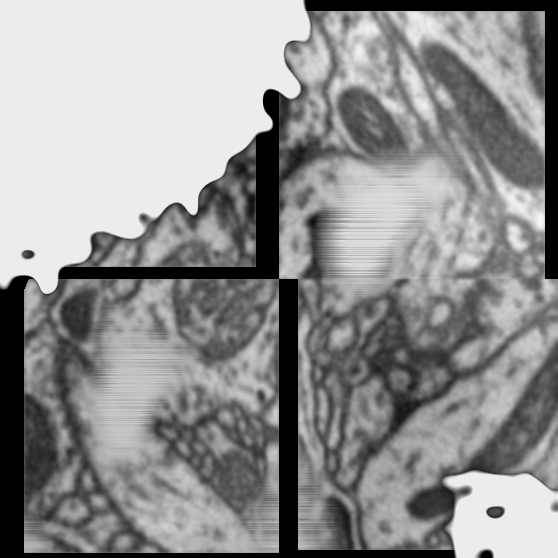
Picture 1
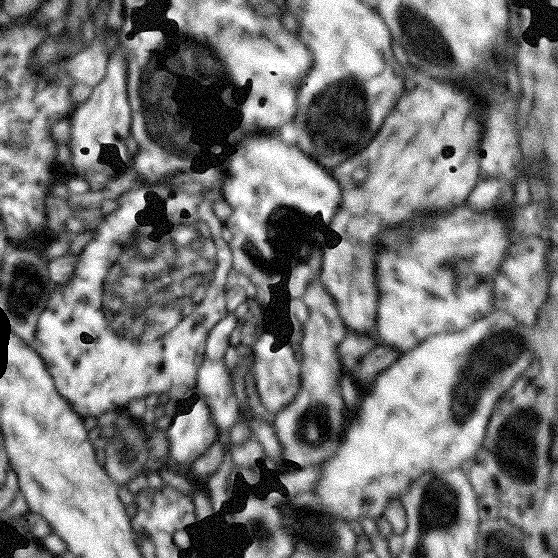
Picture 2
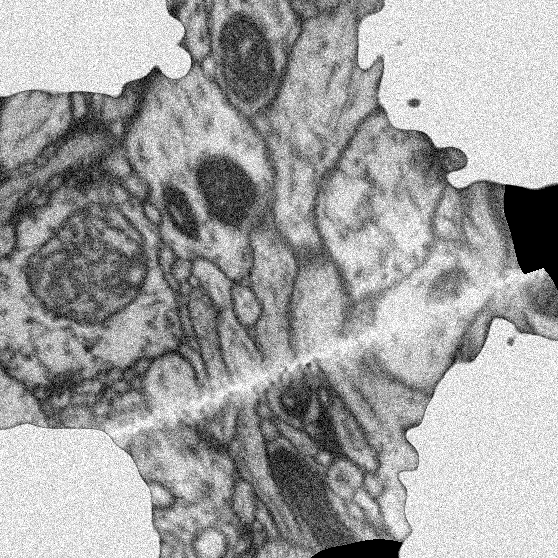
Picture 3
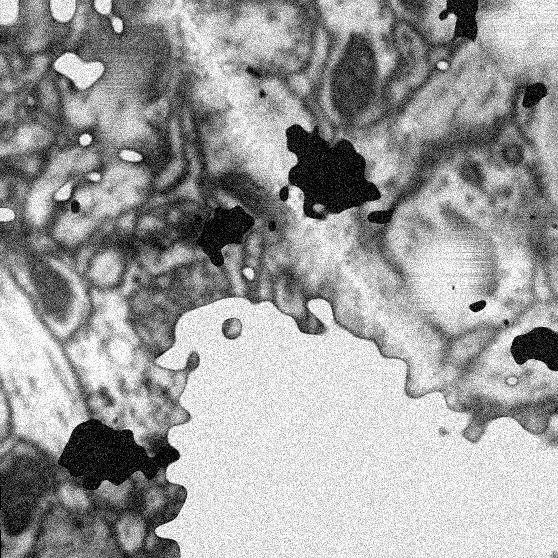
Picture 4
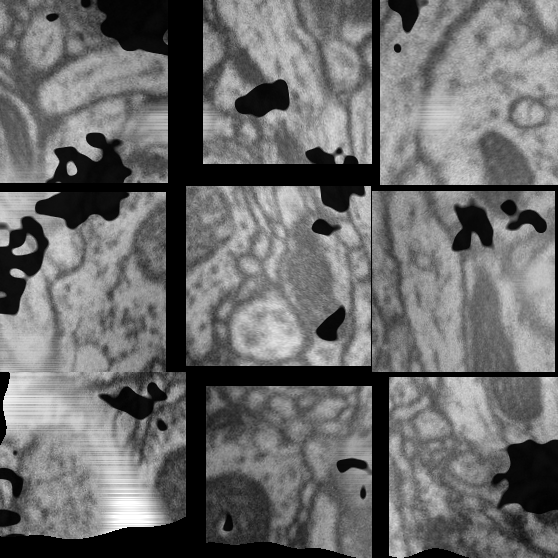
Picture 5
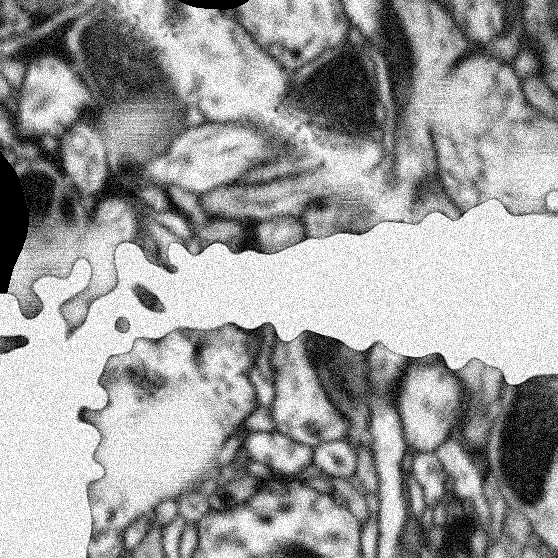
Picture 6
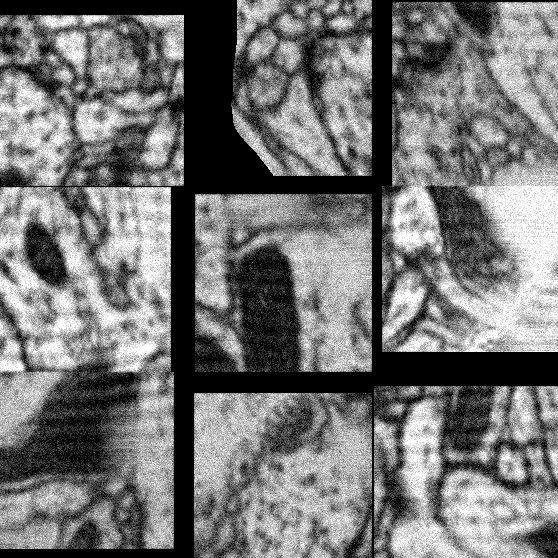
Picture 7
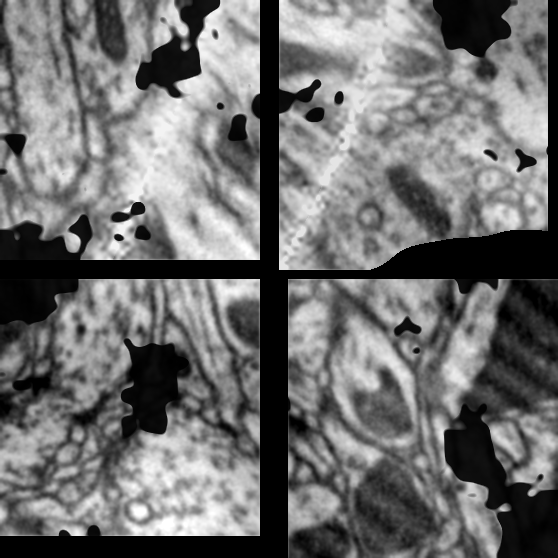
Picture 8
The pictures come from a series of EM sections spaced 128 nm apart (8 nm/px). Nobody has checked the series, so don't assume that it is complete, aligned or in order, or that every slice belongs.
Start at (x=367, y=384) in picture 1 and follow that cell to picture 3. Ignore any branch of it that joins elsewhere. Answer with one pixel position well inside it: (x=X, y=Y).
(x=297, y=401)

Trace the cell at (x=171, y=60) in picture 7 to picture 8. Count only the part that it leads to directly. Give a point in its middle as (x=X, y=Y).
(x=393, y=96)

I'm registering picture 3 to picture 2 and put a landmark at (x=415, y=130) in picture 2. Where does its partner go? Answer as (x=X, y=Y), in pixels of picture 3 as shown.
(x=327, y=77)

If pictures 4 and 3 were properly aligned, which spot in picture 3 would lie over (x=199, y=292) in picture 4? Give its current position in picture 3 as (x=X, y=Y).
(x=101, y=253)

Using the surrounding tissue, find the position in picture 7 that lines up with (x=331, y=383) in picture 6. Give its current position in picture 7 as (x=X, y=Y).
(x=457, y=514)

